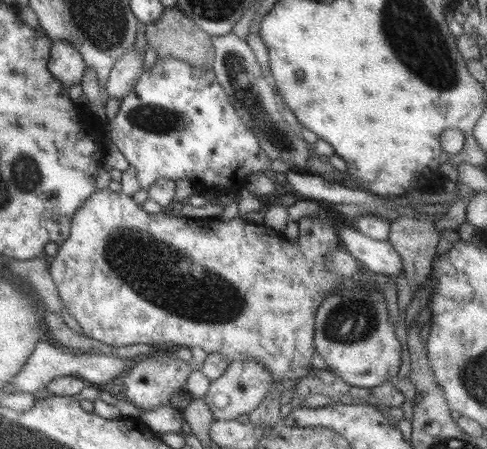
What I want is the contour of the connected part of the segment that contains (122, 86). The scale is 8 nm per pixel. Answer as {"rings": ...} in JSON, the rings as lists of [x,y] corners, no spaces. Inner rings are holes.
{"rings":[[[131,48],[117,59],[104,83],[104,98],[121,99],[134,86],[143,71],[143,56]]]}

